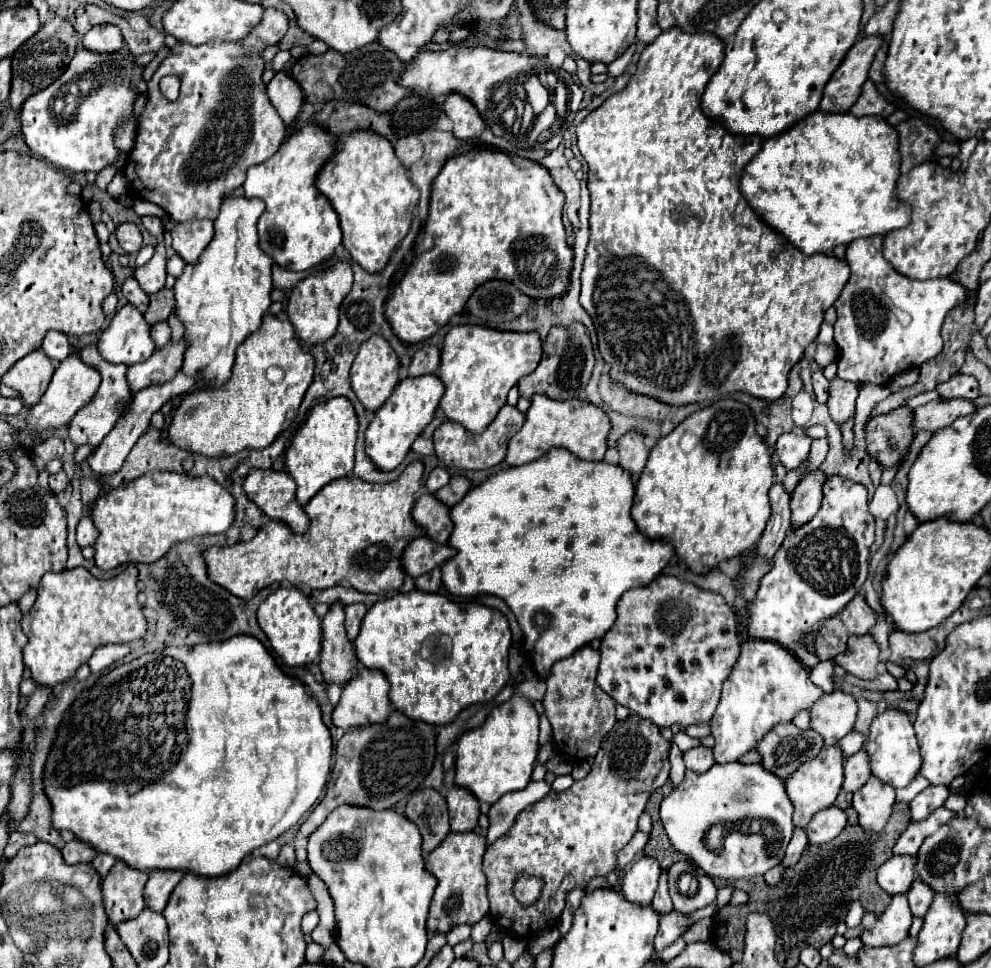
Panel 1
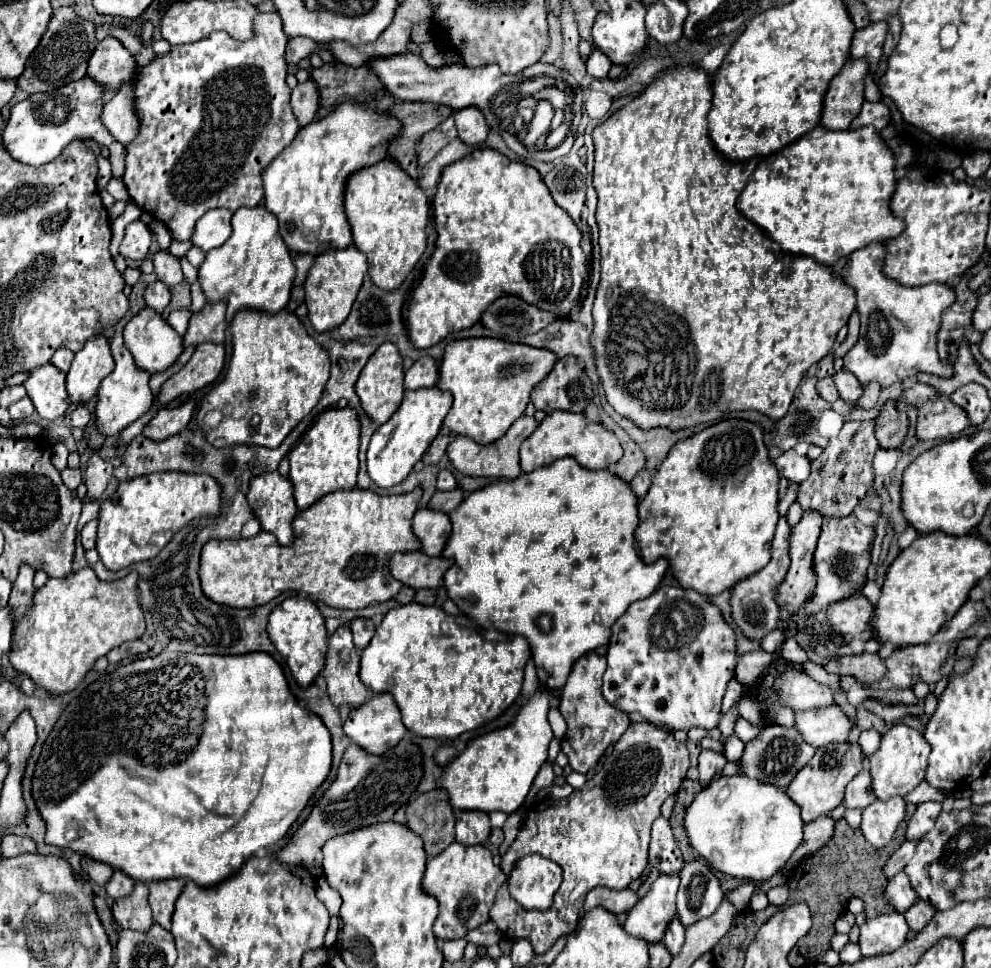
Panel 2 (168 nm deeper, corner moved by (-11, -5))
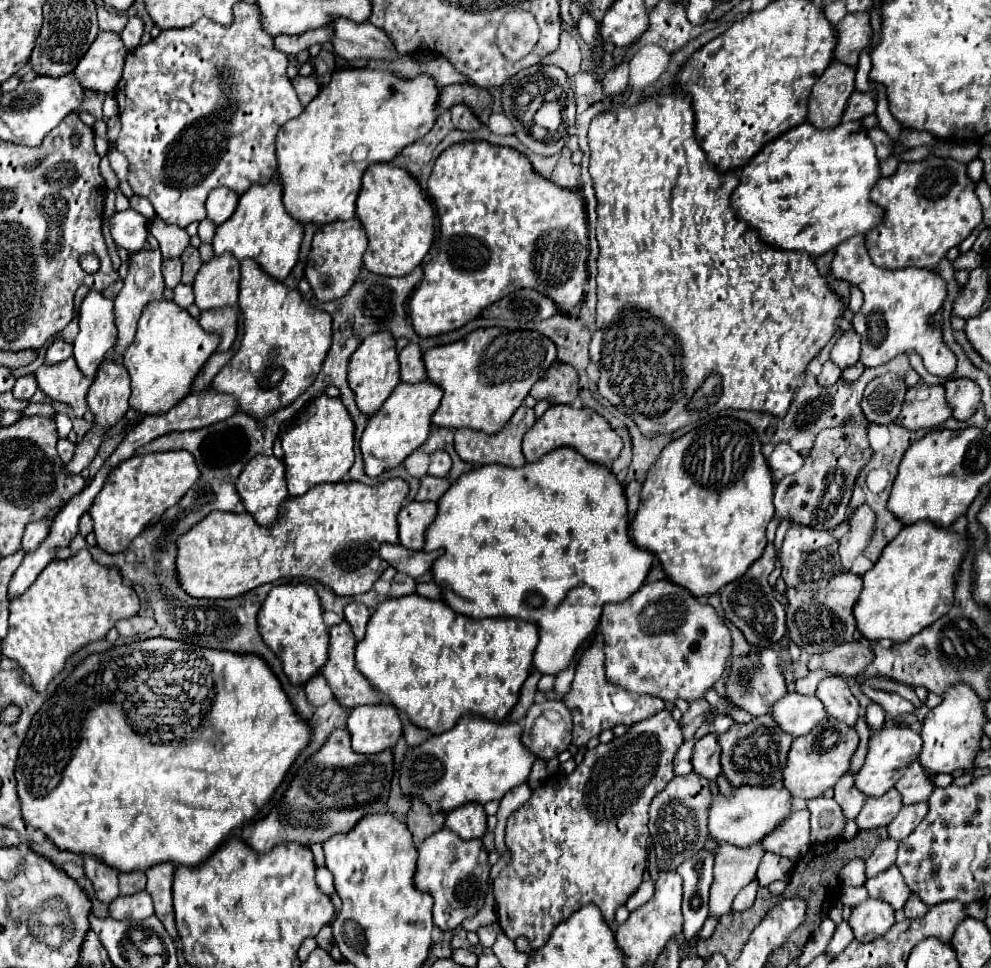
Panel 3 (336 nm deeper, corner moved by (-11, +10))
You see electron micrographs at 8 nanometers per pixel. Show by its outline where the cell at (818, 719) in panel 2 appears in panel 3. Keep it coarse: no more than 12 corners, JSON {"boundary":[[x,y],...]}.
{"boundary":[[792,691],[772,715],[786,733],[800,737],[826,719],[816,695]]}

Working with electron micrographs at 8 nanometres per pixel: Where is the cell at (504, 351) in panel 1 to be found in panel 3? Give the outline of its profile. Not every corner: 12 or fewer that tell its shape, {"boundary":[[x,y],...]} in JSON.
{"boundary":[[536,331],[424,353],[432,423],[498,433],[556,361]]}

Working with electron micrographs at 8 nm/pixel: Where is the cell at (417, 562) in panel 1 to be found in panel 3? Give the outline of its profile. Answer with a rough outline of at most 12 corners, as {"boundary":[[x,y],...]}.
{"boundary":[[386,543],[382,557],[400,573],[420,577],[444,553]]}

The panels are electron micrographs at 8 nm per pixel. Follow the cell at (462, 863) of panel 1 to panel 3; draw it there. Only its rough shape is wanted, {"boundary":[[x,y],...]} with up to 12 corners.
{"boundary":[[444,827],[418,847],[414,883],[434,925],[482,909],[490,863],[482,839]]}

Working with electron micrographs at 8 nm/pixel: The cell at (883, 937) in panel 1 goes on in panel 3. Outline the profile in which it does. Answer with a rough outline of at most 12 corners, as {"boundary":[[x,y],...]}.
{"boundary":[[880,899],[854,907],[848,921],[862,943],[882,937],[894,909]]}

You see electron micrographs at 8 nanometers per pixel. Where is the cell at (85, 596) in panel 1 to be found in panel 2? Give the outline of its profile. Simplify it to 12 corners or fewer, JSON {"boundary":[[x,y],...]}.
{"boundary":[[130,572],[48,578],[14,626],[10,664],[72,692],[142,638]]}

